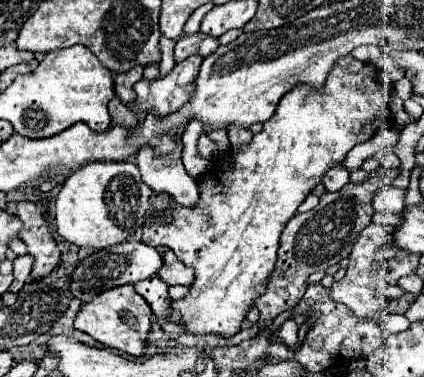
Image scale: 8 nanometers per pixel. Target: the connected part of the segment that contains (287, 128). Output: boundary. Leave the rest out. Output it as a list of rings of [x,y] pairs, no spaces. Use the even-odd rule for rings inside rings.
[[[347,55],[345,59],[337,61],[321,91],[305,83],[293,87],[279,101],[273,117],[263,123],[263,131],[251,139],[249,147],[243,151],[231,151],[229,167],[209,171],[197,179],[201,193],[201,203],[197,207],[185,209],[167,193],[159,193],[155,197],[153,211],[173,205],[173,223],[165,225],[149,219],[143,225],[141,241],[147,245],[167,245],[179,259],[183,259],[183,263],[193,265],[195,269],[195,281],[189,295],[181,301],[173,301],[173,321],[183,323],[191,333],[219,333],[223,337],[231,337],[241,329],[241,321],[245,319],[247,309],[253,305],[253,299],[265,291],[265,279],[275,267],[279,235],[287,219],[295,215],[297,207],[311,193],[311,189],[321,183],[321,177],[329,167],[343,163],[353,145],[371,139],[379,129],[385,127],[389,119],[387,95],[389,93],[383,89],[383,75],[379,73],[377,77],[377,67]]]

